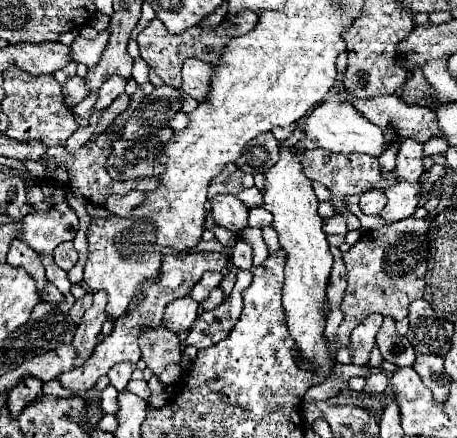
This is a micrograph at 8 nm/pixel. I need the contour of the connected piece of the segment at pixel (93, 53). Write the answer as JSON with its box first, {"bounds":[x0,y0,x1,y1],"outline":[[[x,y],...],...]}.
{"bounds":[69,32,109,68],"outline":[[[101,32],[97,36],[97,40],[81,40],[81,36],[75,38],[75,42],[69,46],[71,48],[71,62],[77,62],[77,64],[81,62],[87,68],[95,66],[103,54],[107,38],[109,38],[107,32]]]}

